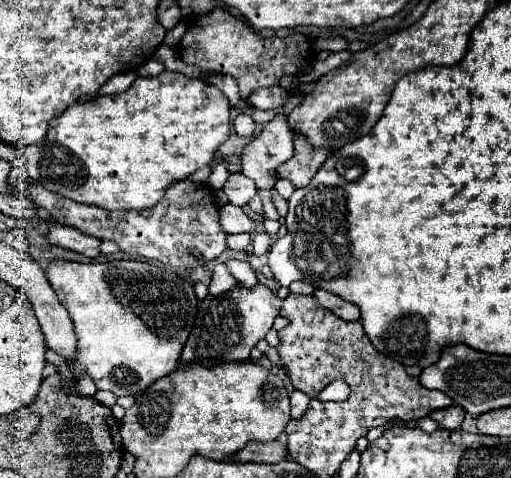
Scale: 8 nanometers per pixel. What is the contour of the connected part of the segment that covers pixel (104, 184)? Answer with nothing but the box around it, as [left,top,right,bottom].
[24,71,230,209]

